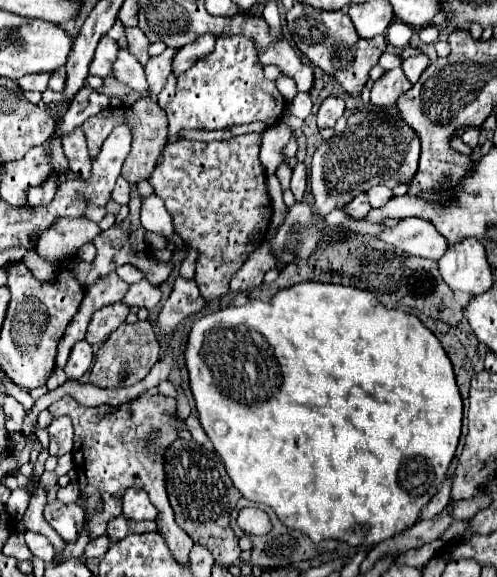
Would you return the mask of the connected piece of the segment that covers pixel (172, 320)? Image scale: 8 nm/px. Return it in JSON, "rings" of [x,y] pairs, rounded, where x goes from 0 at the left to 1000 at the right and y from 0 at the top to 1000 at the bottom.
{"rings":[[[358,480],[342,515],[334,518],[334,525],[322,539],[322,553],[318,553],[322,574],[342,577],[362,556],[370,556],[378,546],[390,546],[410,529],[414,529],[414,522],[402,515],[390,484]]]}

